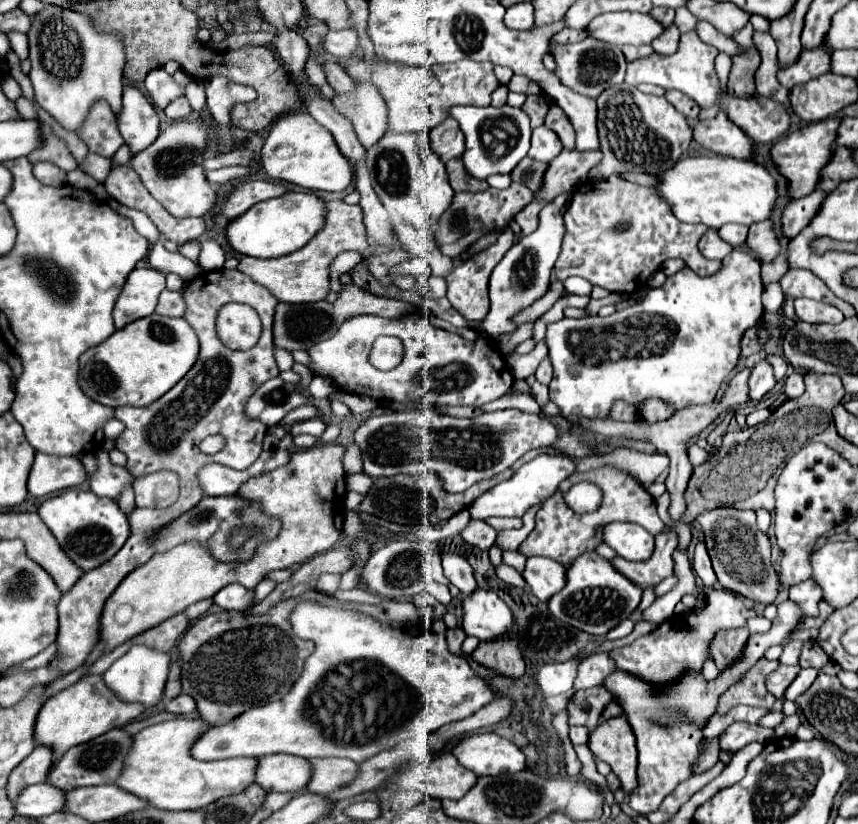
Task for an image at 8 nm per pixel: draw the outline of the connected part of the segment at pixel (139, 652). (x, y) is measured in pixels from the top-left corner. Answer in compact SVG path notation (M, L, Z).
M134 645L124 657L120 657L104 673L104 681L106 681L108 689L120 701L124 701L124 703L140 703L140 705L144 705L144 709L152 709L160 701L160 697L164 693L168 667L170 667L170 655L168 653L156 653L156 649L148 649L146 645Z

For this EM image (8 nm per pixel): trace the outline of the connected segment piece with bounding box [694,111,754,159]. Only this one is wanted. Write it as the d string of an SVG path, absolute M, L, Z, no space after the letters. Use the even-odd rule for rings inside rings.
M724 111L718 113L718 123L694 125L694 141L700 147L722 157L736 157L736 159L754 157L754 149L748 137L744 137L744 133L740 133L740 129L736 129L736 125L728 121Z

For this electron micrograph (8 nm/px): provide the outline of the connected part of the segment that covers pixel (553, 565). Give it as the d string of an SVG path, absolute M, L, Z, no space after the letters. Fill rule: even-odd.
M530 557L522 577L540 601L548 601L566 585L566 569L550 557Z

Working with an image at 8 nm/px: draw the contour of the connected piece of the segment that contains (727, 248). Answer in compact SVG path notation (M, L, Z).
M708 229L708 233L704 233L698 243L698 249L706 259L724 259L732 251L732 245L722 241L716 229Z

